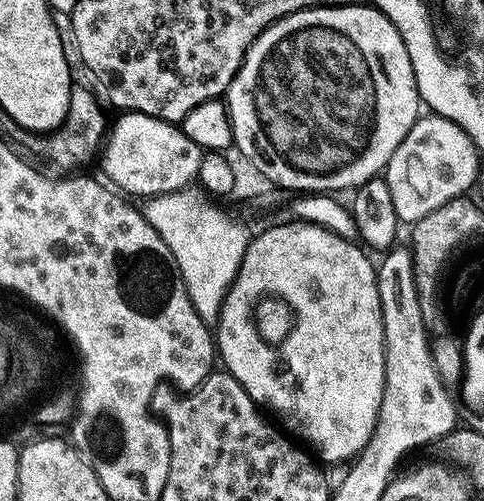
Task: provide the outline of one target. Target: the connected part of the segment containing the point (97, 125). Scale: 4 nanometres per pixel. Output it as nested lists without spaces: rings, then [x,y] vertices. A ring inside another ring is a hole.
[[[74,84],[71,99],[68,101],[67,115],[63,124],[54,129],[51,134],[31,133],[29,129],[19,127],[18,148],[26,153],[28,158],[50,163],[50,170],[55,173],[71,173],[96,160],[101,149],[102,141],[107,133],[107,121],[102,104],[96,101],[94,95],[83,86]],[[27,150],[27,151],[26,151]],[[35,157],[35,158],[33,158]]]

